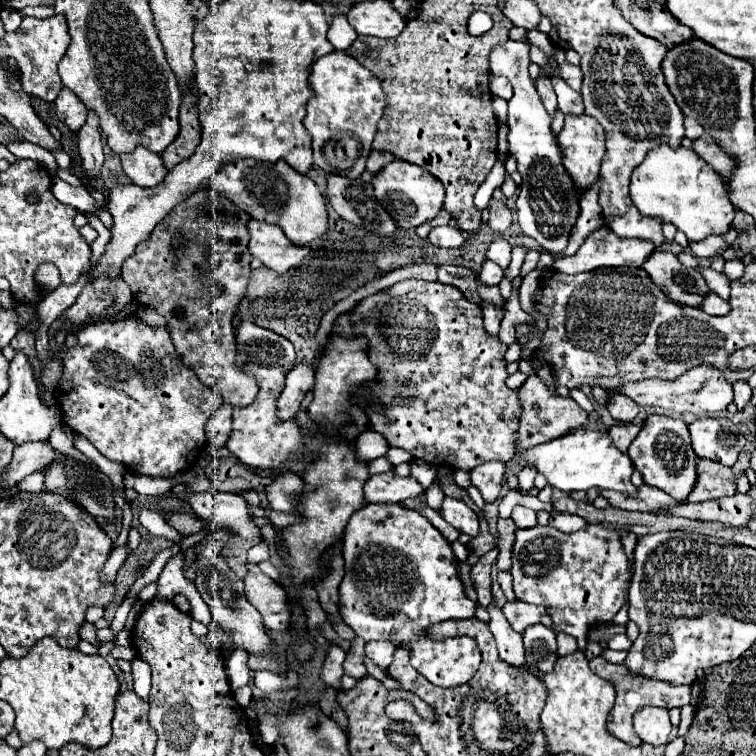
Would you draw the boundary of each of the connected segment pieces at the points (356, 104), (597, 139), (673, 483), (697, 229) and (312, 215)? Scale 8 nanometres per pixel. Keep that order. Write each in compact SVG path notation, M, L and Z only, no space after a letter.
M333 51L315 61L309 85L313 87L315 97L307 103L307 117L303 125L313 137L313 163L333 175L351 179L359 177L365 171L377 123L387 107L379 79L351 55Z
M565 115L563 131L559 133L559 145L563 147L563 165L575 179L579 189L587 189L599 177L599 165L605 155L605 131L597 119L589 115Z
M649 415L643 423L643 429L629 445L627 455L631 457L635 469L643 475L643 481L647 485L657 487L679 501L687 499L687 495L691 493L691 487L697 479L695 453L691 449L687 423L683 423L681 419L673 419L667 415Z
M659 145L649 151L641 165L631 175L631 199L641 215L657 217L663 223L673 223L687 239L701 241L707 235L723 235L733 221L735 207L727 197L725 181L711 171L691 149Z
M239 159L221 167L211 181L219 195L231 197L231 201L253 219L279 225L295 245L309 245L327 233L329 215L321 189L307 175L293 171L285 161L261 163L255 159Z

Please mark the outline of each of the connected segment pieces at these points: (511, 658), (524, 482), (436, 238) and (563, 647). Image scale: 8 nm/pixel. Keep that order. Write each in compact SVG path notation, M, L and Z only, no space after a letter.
M493 599L487 605L487 613L491 617L489 621L489 629L497 641L497 649L499 649L499 657L515 667L525 667L525 653L523 653L523 639L517 631L513 631L513 627L507 623L501 607L497 605L497 601Z
M523 469L519 473L519 493L527 493L529 489L533 489L533 479L535 479L535 471Z
M451 225L433 227L427 239L433 247L461 247L465 243L461 231L457 227L451 227Z
M557 631L557 645L559 655L569 655L577 649L577 639L571 639L571 635L563 635L563 631Z

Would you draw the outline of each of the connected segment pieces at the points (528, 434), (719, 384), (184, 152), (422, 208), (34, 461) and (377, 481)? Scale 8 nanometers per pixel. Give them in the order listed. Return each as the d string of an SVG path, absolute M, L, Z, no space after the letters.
M529 377L521 387L519 387L519 401L521 401L521 419L519 419L519 429L515 433L515 445L519 449L527 449L539 443L545 443L553 437L565 435L567 431L573 431L577 427L583 427L587 423L587 413L571 399L571 397L559 397L553 395L545 383L539 377Z
M699 365L689 371L685 371L681 377L675 381L663 381L663 379L647 379L639 383L627 383L619 389L619 393L631 397L637 405L651 405L651 407L661 407L667 411L675 413L713 413L713 411L723 411L731 401L733 401L733 389L725 381L719 369L711 365Z
M195 91L191 95L183 95L181 111L179 111L179 135L177 139L163 151L163 161L167 169L173 169L183 159L191 157L195 147L201 139L201 125L197 119L197 95Z
M395 159L387 167L383 167L383 171L373 175L371 183L375 189L377 201L393 217L393 221L399 223L401 229L415 229L421 223L431 221L443 207L443 199L445 199L443 183L429 171L421 169L419 165Z
M35 441L17 445L13 451L11 467L7 467L7 475L3 475L3 483L7 483L7 487L15 487L27 475L47 465L51 459L55 459L55 449L49 443Z
M395 471L373 475L365 483L365 499L371 503L399 503L421 491L423 487L413 477L399 477Z

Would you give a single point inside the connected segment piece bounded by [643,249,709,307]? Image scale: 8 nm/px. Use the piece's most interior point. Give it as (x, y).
(682, 285)

